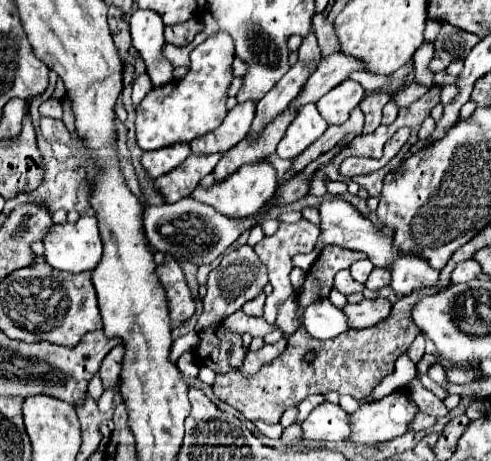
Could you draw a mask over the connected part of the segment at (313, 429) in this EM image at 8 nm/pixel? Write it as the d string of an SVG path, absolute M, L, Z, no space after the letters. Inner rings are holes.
M320 404L300 424L302 440L310 442L338 442L348 438L348 414L338 404Z

